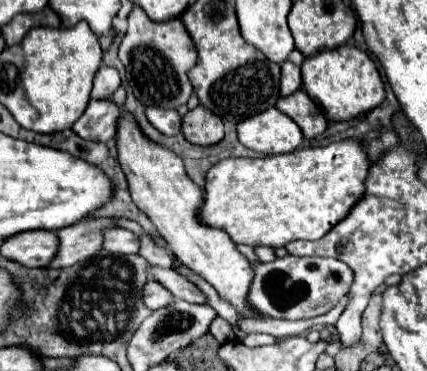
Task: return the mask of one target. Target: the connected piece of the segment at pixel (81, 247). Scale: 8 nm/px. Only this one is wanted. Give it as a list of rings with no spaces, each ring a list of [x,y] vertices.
[[[96,218],[62,228],[62,232],[56,232],[60,242],[56,258],[46,268],[58,270],[94,256],[98,250],[102,250],[102,230],[112,226],[114,222],[110,218]]]

